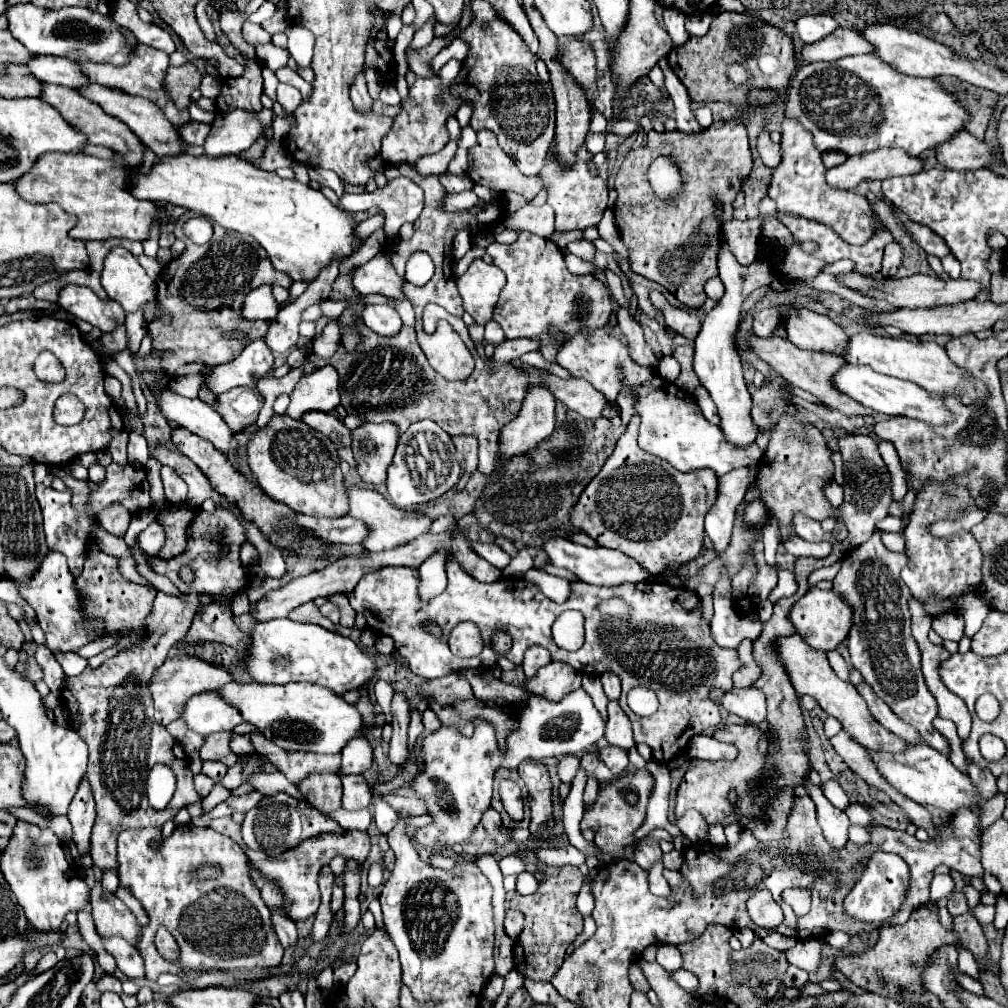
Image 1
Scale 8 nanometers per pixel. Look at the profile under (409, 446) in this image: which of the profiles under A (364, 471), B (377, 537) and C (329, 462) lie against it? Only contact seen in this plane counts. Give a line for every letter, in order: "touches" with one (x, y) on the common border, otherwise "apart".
A: touches (391, 459)
B: touches (397, 506)
C: apart

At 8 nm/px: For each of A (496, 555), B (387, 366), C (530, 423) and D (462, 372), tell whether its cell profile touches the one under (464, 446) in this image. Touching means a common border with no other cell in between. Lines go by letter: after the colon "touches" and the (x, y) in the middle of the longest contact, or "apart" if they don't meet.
A: apart
B: touches (477, 446)
C: apart
D: apart

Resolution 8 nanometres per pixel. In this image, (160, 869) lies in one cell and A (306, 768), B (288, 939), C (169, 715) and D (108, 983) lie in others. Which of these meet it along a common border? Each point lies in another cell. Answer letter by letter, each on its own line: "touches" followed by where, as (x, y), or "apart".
A: apart
B: touches (275, 930)
C: apart
D: apart

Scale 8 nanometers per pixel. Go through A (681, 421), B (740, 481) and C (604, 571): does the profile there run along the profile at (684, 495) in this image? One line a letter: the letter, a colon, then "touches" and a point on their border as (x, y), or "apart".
A: touches (663, 458)
B: touches (711, 506)
C: touches (629, 556)

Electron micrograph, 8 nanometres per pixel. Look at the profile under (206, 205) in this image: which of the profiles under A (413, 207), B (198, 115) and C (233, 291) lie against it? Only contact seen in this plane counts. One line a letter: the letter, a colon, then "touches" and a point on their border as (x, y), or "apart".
A: touches (344, 209)
B: apart
C: touches (260, 246)

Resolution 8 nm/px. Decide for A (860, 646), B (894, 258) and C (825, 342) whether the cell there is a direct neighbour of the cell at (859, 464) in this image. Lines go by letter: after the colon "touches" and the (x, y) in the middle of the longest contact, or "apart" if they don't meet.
A: touches (861, 544)
B: apart
C: apart

